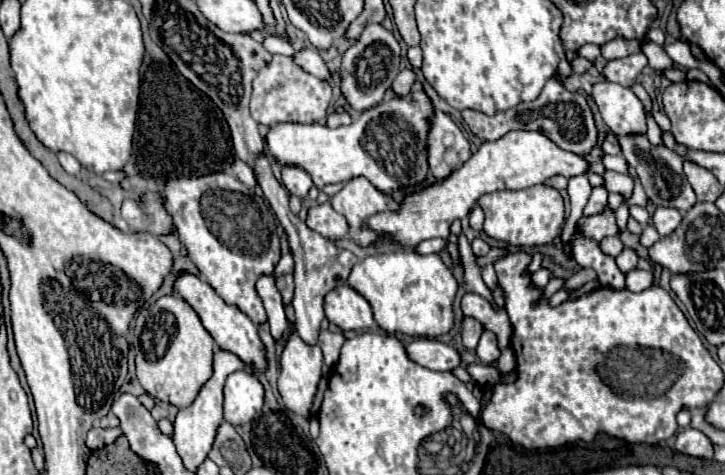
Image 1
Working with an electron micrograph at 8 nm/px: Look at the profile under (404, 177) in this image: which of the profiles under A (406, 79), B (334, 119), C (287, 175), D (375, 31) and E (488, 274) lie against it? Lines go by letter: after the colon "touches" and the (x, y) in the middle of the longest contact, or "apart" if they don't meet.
A: touches (403, 97)
B: touches (338, 126)
C: touches (302, 170)
D: touches (371, 106)
E: apart

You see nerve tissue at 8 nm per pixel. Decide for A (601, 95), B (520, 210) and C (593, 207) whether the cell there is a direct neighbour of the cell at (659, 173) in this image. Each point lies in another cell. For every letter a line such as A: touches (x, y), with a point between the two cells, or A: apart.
A: touches (631, 135)
B: apart
C: apart

